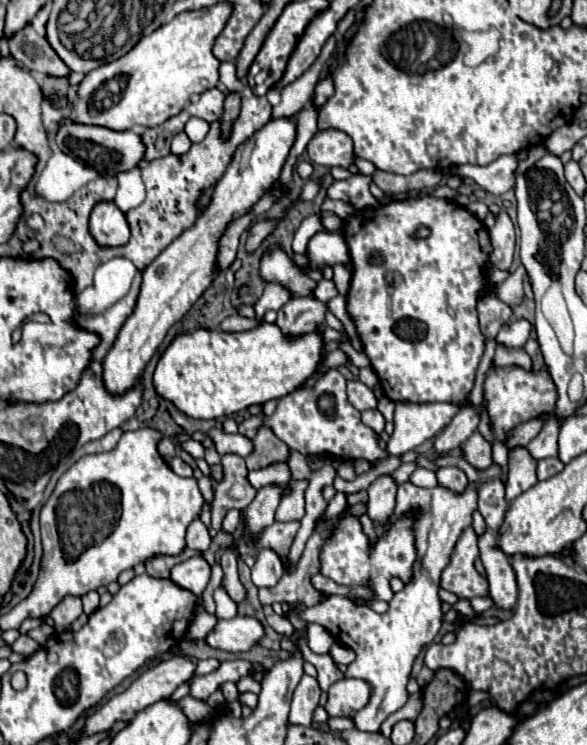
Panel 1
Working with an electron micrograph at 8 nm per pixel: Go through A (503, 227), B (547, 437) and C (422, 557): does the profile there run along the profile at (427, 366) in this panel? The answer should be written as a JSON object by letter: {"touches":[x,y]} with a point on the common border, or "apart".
{"A":{"touches":[491,248]},"B":"apart","C":"apart"}

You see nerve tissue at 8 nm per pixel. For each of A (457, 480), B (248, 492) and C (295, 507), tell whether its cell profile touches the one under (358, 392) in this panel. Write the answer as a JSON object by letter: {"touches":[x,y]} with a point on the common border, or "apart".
{"A":"apart","B":"apart","C":"apart"}

